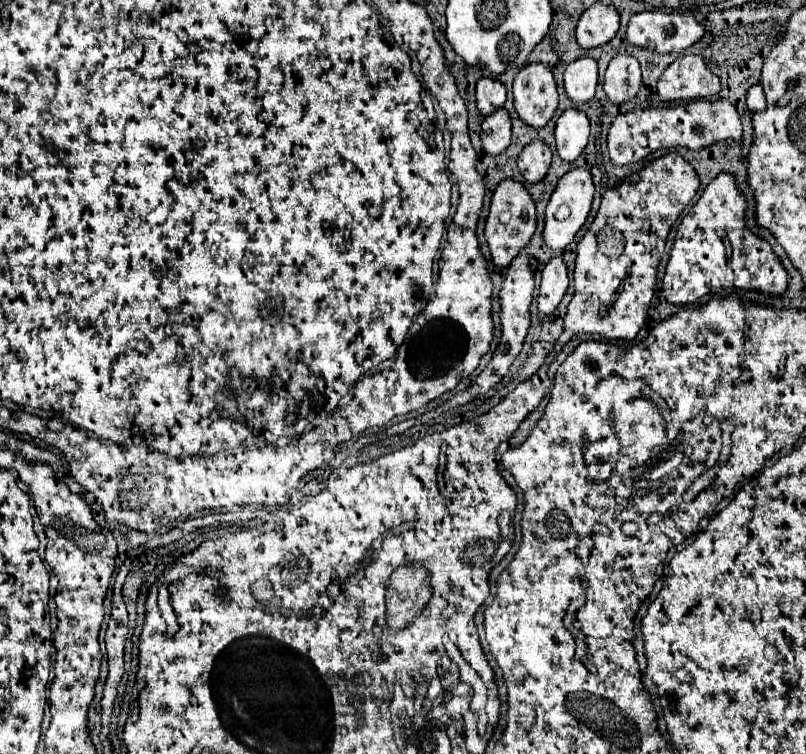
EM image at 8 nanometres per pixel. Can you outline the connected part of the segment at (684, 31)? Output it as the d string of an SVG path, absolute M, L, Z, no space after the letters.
M644 11L630 17L626 41L630 45L656 51L680 53L704 35L704 27L690 15L668 15L662 11Z

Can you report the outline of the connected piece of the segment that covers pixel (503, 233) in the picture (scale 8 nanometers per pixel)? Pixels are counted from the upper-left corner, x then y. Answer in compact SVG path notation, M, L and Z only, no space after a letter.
M512 179L502 181L492 195L490 201L490 213L486 217L486 227L484 227L484 237L488 241L492 261L496 267L504 269L512 263L512 259L524 249L524 245L530 241L532 233L536 229L536 209L530 193L522 183L516 183Z

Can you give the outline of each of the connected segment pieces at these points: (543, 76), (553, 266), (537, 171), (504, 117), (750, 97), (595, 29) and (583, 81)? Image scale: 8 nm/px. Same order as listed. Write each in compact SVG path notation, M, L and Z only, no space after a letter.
M530 63L516 75L514 107L518 117L534 129L544 127L554 117L558 93L552 71L546 65Z
M552 257L542 269L540 293L538 293L538 315L552 315L568 289L568 271L562 257Z
M532 141L526 145L518 157L518 169L526 183L538 183L550 167L552 153L544 141Z
M502 107L496 113L488 115L482 125L480 125L480 141L482 141L482 149L488 155L498 155L502 153L508 145L510 145L510 117L508 111Z
M752 85L746 93L746 105L752 113L758 113L758 111L766 111L766 95L764 95L764 89L760 85Z
M592 5L586 9L576 25L576 41L582 49L592 49L608 43L620 27L620 15L614 7Z
M590 57L572 61L564 71L564 89L574 105L588 103L598 85L598 67Z

